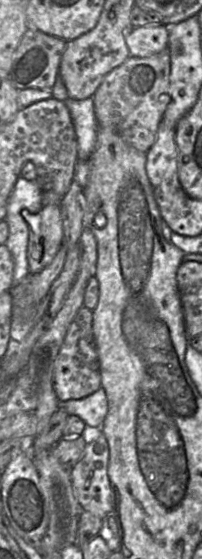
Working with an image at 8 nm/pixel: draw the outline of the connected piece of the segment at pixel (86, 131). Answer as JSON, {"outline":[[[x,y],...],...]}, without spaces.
{"outline":[[[68,97],[64,103],[74,125],[79,160],[87,161],[97,140],[98,123],[94,111],[94,99],[90,97],[85,100],[75,100]]]}

